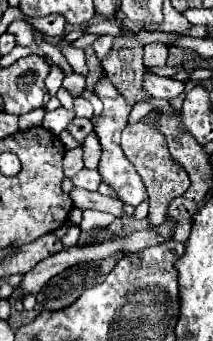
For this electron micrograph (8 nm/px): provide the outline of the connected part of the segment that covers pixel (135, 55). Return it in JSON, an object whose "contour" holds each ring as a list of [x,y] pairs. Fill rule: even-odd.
{"contour":[[[128,30],[122,32],[124,36],[114,40],[110,56],[106,56],[102,62],[104,72],[126,96],[128,104],[150,100],[150,96],[142,90],[142,72],[146,70],[142,64],[142,44],[132,40],[132,34]]]}

